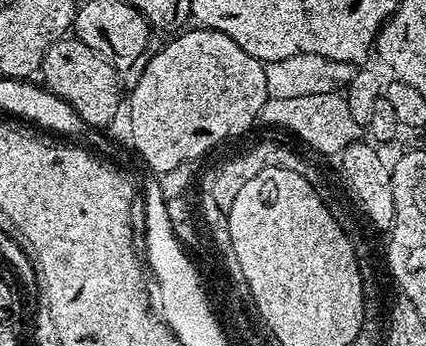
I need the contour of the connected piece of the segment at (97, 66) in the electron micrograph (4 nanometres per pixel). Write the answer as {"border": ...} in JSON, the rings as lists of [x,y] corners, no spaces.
{"border":[[[74,39],[54,41],[45,51],[41,66],[42,84],[80,116],[84,126],[107,125],[119,113],[121,82],[115,68],[97,51]]]}

